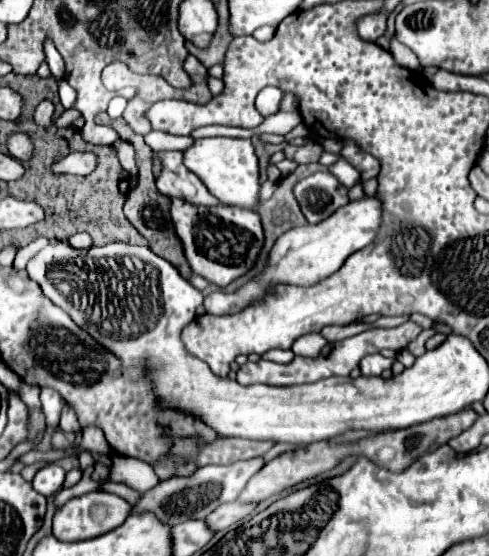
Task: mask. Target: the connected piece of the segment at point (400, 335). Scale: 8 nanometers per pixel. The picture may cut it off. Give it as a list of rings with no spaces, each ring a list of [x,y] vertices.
[[[406,322],[398,328],[368,328],[352,338],[346,338],[342,342],[334,342],[326,346],[326,354],[320,354],[316,358],[304,358],[304,356],[296,356],[290,364],[276,364],[276,362],[268,362],[268,360],[258,360],[258,362],[246,362],[240,370],[238,370],[238,382],[248,386],[248,384],[270,384],[270,386],[292,386],[292,384],[310,384],[310,382],[318,382],[322,378],[328,376],[348,376],[354,368],[358,368],[360,360],[368,354],[378,354],[380,350],[388,348],[394,352],[404,350],[412,340],[418,338],[418,334],[422,332],[422,328],[416,322]]]

